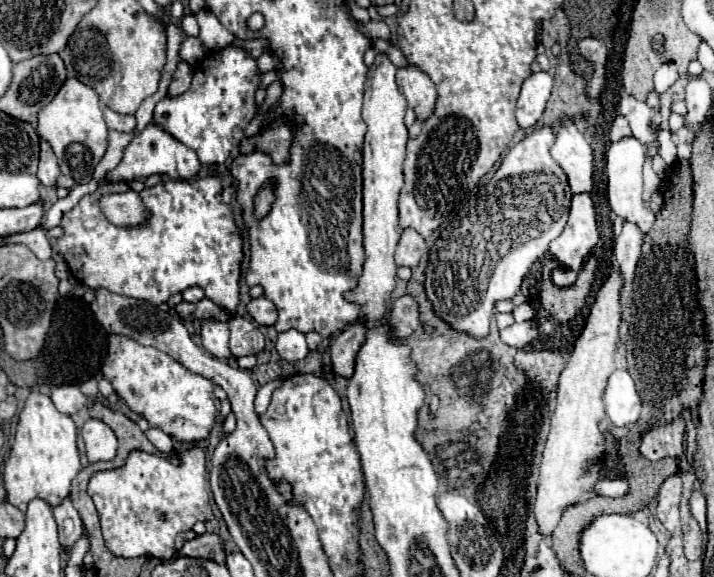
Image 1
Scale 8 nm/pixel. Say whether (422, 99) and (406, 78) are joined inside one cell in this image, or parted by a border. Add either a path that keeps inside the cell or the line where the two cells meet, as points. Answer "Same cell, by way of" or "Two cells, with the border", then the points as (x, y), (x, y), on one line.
Same cell, by way of (419, 78)

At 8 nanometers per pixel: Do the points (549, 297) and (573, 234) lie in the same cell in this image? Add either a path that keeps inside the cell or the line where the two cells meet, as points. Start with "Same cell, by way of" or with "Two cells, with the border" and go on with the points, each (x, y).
Two cells, with the border (552, 257), (556, 261), (556, 269), (551, 275), (553, 283), (559, 287), (568, 287), (577, 280), (587, 257), (592, 254)

